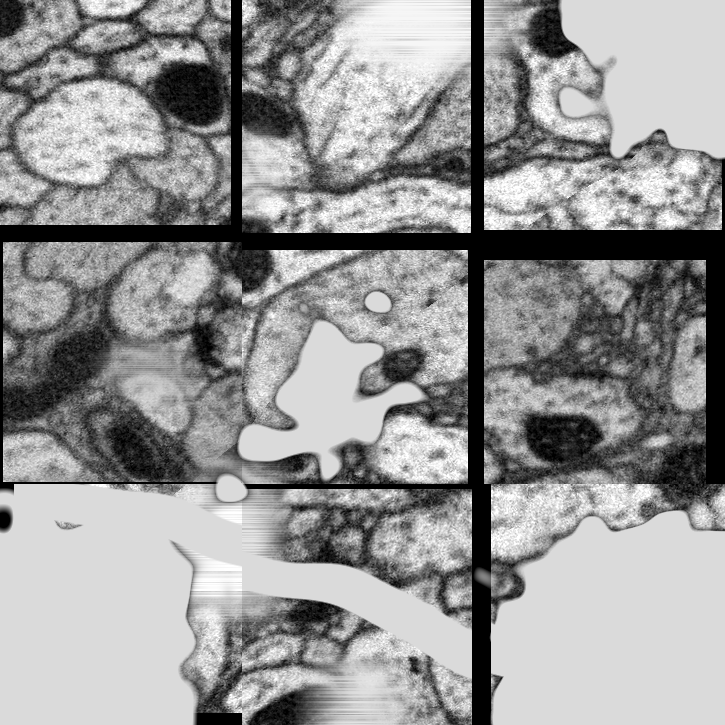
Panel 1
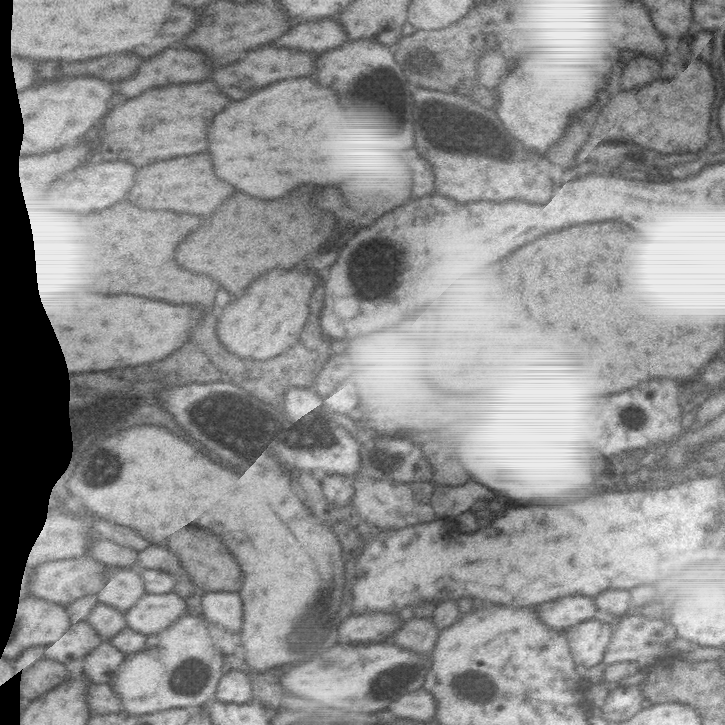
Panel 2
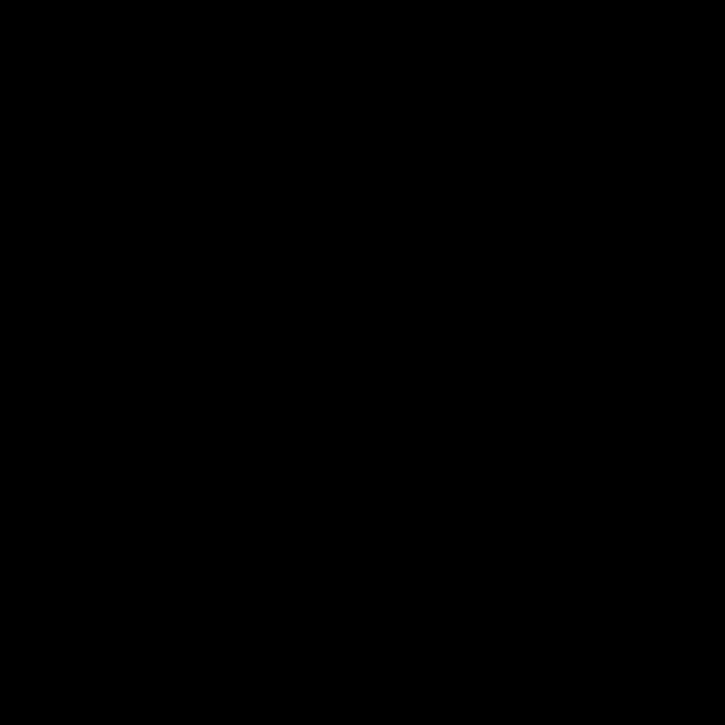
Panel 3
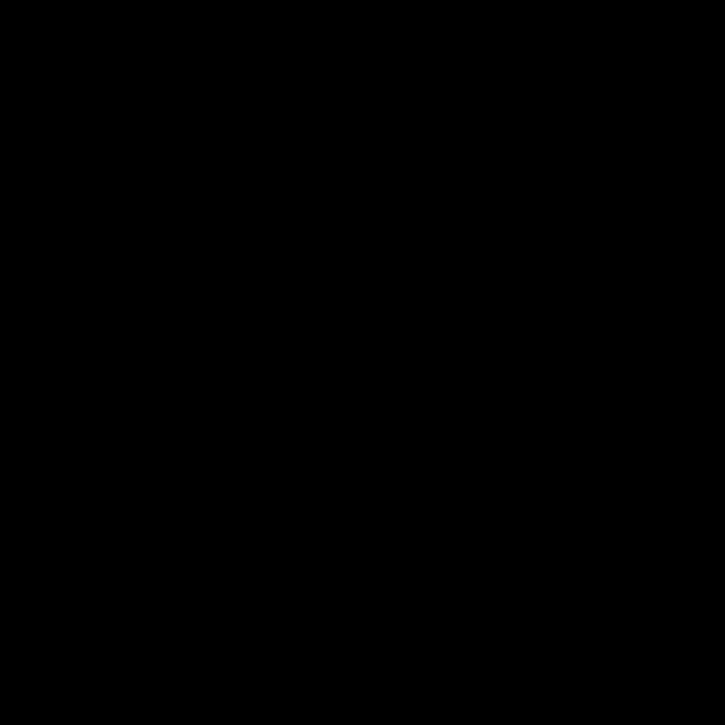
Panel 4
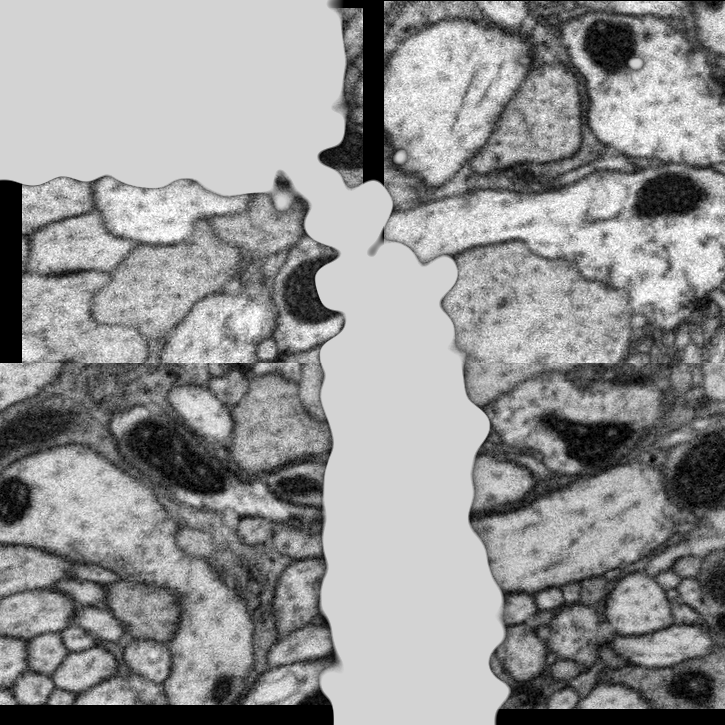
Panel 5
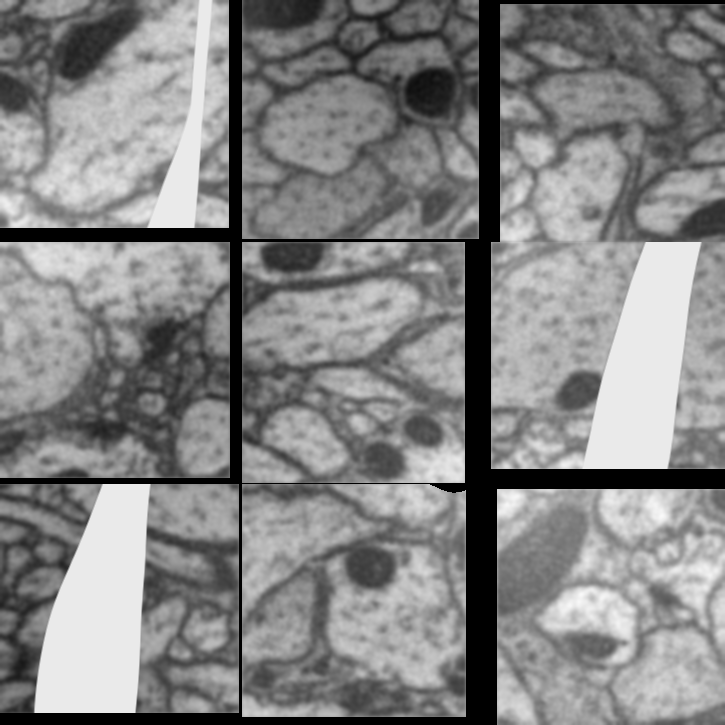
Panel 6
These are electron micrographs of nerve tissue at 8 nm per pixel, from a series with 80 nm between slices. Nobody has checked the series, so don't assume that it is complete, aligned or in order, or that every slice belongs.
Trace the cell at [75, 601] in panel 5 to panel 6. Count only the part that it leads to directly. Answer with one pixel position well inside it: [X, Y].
[507, 67]

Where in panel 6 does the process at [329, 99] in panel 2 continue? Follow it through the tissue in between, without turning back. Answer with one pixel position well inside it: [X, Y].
[330, 124]

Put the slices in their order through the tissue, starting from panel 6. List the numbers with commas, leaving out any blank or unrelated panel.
6, 1, 5, 2

